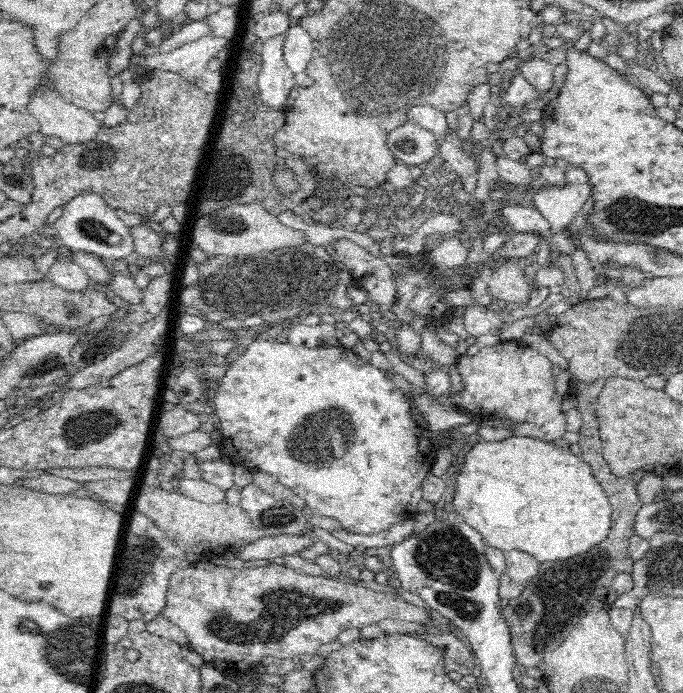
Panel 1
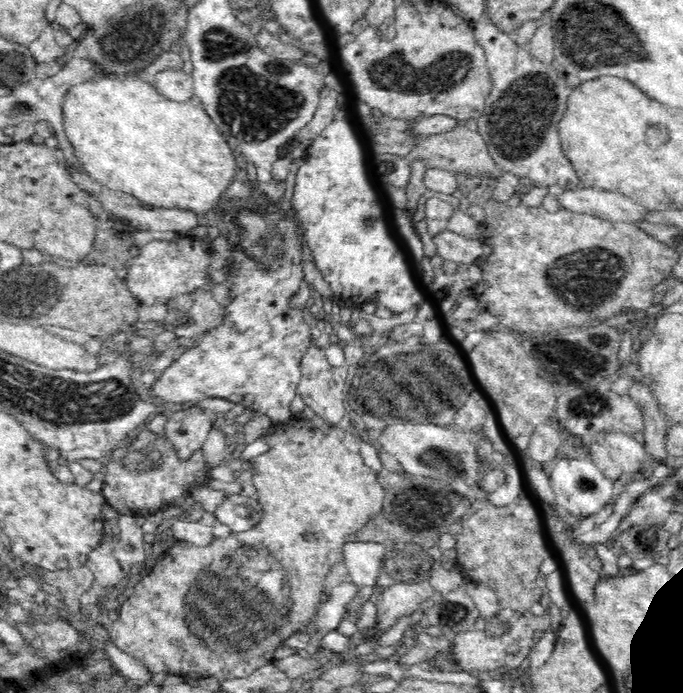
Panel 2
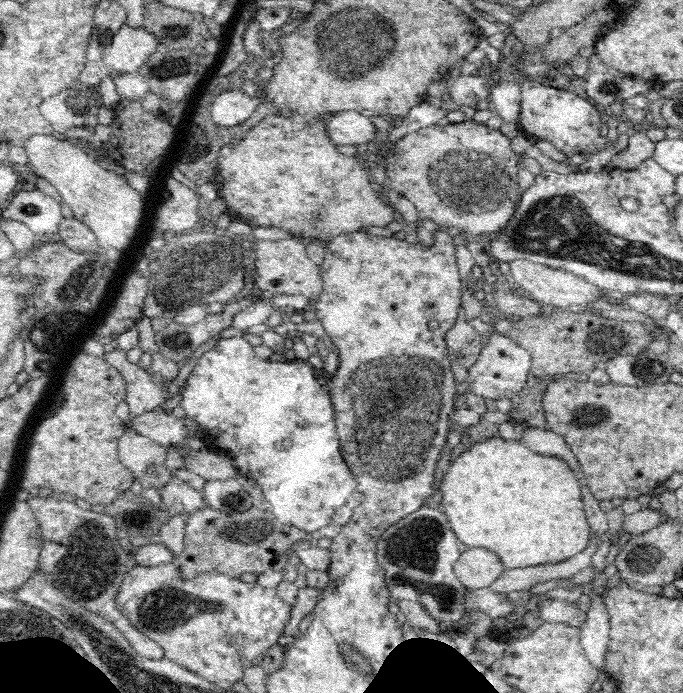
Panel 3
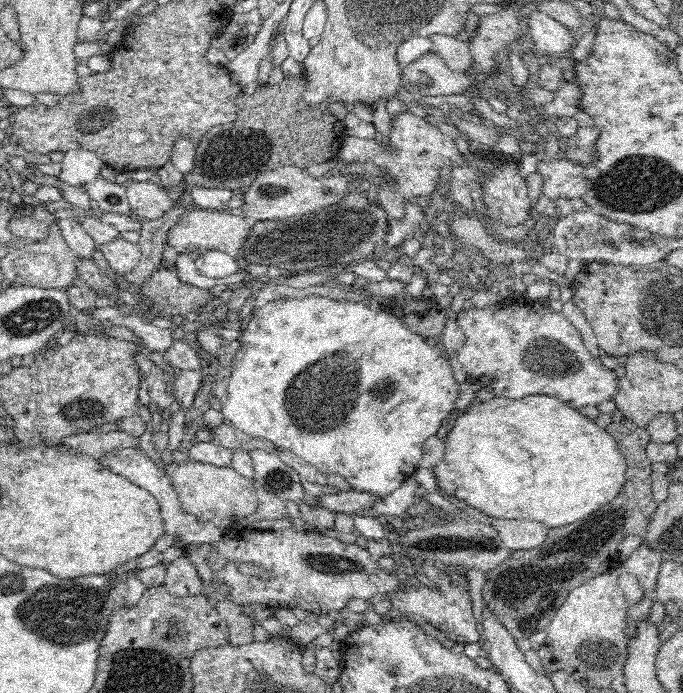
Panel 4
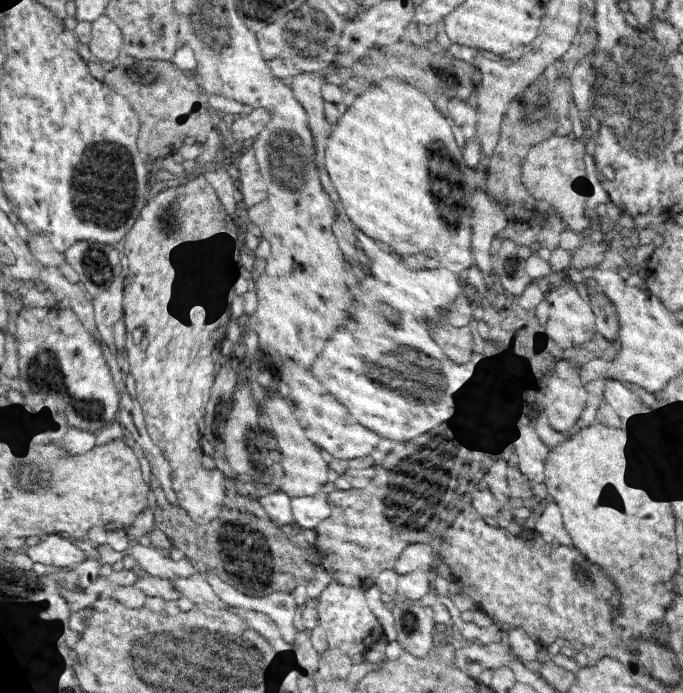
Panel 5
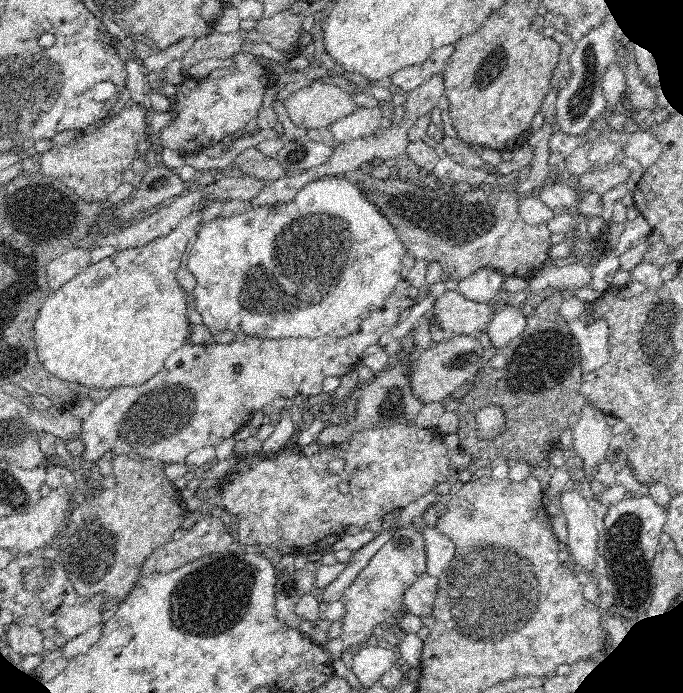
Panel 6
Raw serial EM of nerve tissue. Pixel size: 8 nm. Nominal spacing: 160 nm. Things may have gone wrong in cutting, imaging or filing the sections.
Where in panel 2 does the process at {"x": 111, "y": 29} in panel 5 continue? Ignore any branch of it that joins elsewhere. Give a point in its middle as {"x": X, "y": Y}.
{"x": 27, "y": 341}

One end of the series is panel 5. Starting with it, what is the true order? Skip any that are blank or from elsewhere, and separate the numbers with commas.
5, 6, 4, 1, 2, 3

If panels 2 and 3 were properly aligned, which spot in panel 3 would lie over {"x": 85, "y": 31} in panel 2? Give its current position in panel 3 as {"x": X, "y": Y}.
{"x": 554, "y": 595}

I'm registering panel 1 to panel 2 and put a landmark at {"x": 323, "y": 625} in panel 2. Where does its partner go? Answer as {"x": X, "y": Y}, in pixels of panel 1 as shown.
{"x": 312, "y": 40}

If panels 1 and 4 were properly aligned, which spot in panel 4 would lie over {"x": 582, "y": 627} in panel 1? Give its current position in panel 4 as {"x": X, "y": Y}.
{"x": 594, "y": 602}

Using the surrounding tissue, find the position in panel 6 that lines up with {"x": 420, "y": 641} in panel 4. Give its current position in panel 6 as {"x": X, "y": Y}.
{"x": 71, "y": 121}

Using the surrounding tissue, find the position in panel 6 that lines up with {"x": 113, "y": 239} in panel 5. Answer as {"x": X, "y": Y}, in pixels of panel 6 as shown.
{"x": 274, "y": 580}

